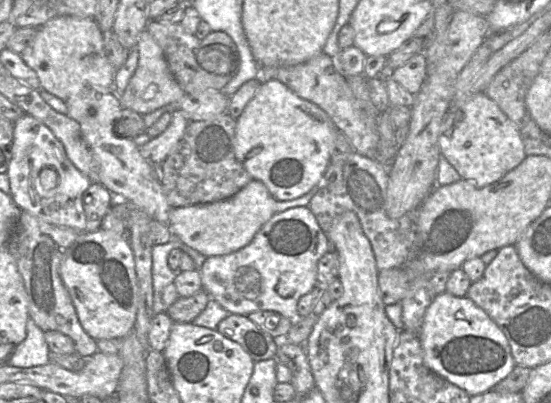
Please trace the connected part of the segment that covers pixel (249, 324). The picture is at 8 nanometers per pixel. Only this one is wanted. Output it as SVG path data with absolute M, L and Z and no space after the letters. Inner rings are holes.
M229 314L218 324L216 330L241 345L254 362L276 357L278 340L246 315Z

